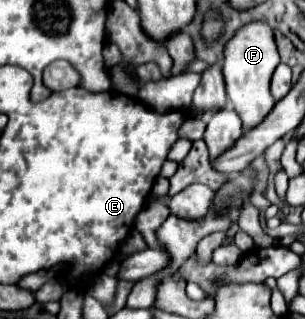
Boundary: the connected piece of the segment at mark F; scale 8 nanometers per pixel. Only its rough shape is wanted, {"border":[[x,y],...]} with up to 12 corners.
{"border":[[246,23],[226,43],[226,93],[244,123],[274,107],[280,55],[270,23]]}

